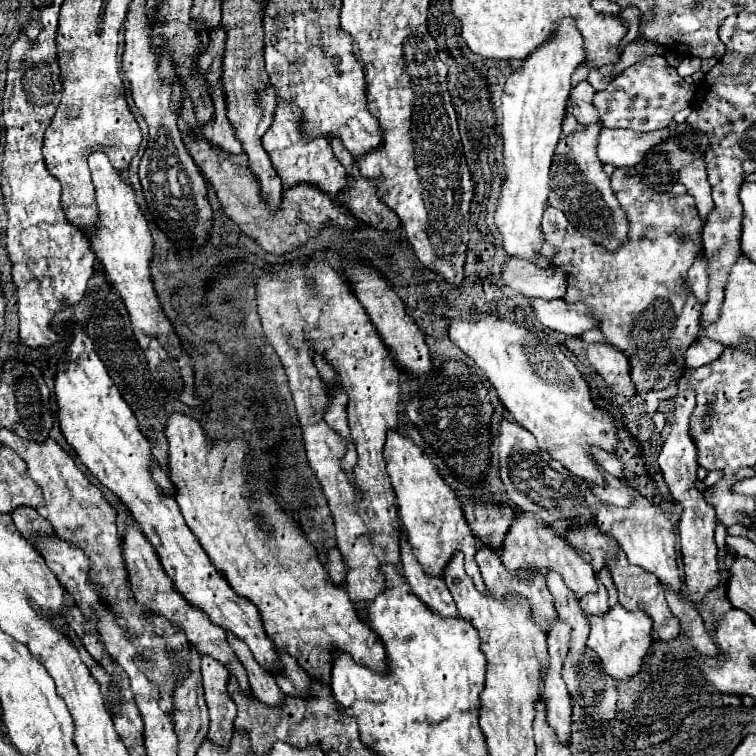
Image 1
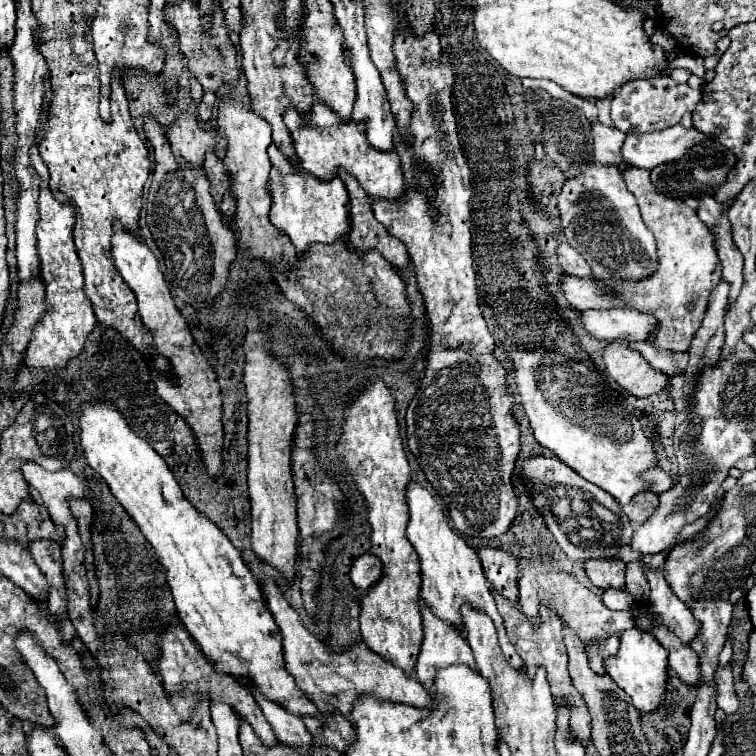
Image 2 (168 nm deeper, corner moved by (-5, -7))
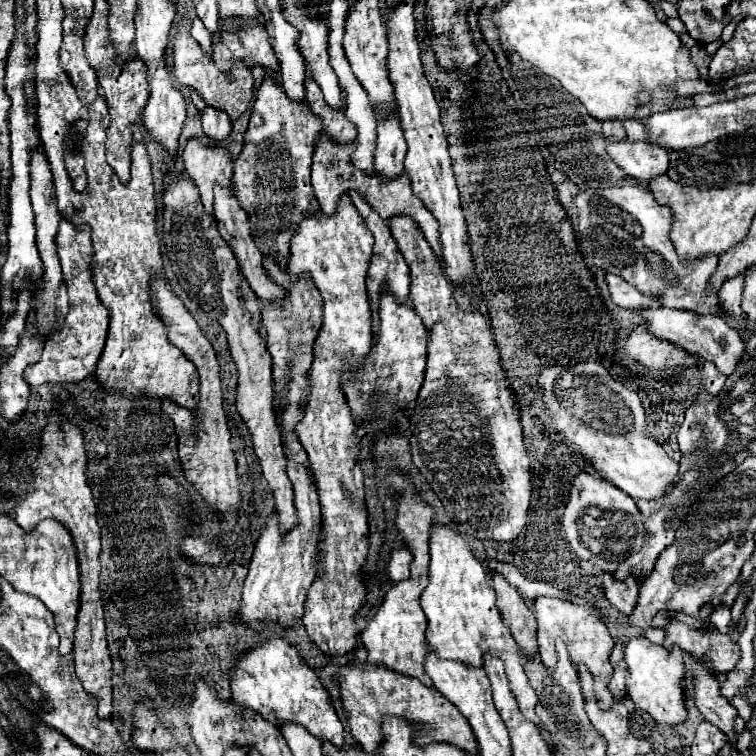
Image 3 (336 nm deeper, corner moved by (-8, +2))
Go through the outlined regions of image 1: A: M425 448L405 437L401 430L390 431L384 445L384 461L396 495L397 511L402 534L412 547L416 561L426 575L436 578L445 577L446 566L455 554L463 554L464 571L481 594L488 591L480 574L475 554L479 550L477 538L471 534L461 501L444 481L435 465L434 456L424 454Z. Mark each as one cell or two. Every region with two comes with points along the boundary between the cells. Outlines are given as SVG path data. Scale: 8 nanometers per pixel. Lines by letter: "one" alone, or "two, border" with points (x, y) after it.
A: one

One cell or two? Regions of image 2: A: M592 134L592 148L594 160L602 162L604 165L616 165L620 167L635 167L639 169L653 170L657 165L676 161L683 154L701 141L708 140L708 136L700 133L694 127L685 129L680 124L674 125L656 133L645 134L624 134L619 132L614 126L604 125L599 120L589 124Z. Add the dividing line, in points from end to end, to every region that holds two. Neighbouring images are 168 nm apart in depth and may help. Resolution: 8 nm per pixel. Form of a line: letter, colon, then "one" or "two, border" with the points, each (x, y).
A: two, border (626, 134), (619, 147), (619, 154), (625, 165)

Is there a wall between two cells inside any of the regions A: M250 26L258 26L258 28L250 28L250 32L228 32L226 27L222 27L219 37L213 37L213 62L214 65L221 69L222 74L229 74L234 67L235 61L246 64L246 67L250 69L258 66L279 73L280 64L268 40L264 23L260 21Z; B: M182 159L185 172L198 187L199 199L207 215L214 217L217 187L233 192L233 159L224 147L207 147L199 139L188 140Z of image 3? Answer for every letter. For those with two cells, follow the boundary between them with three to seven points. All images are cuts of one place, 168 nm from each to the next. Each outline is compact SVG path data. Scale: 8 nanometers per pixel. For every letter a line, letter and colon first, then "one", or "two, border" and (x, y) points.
A: one
B: one

